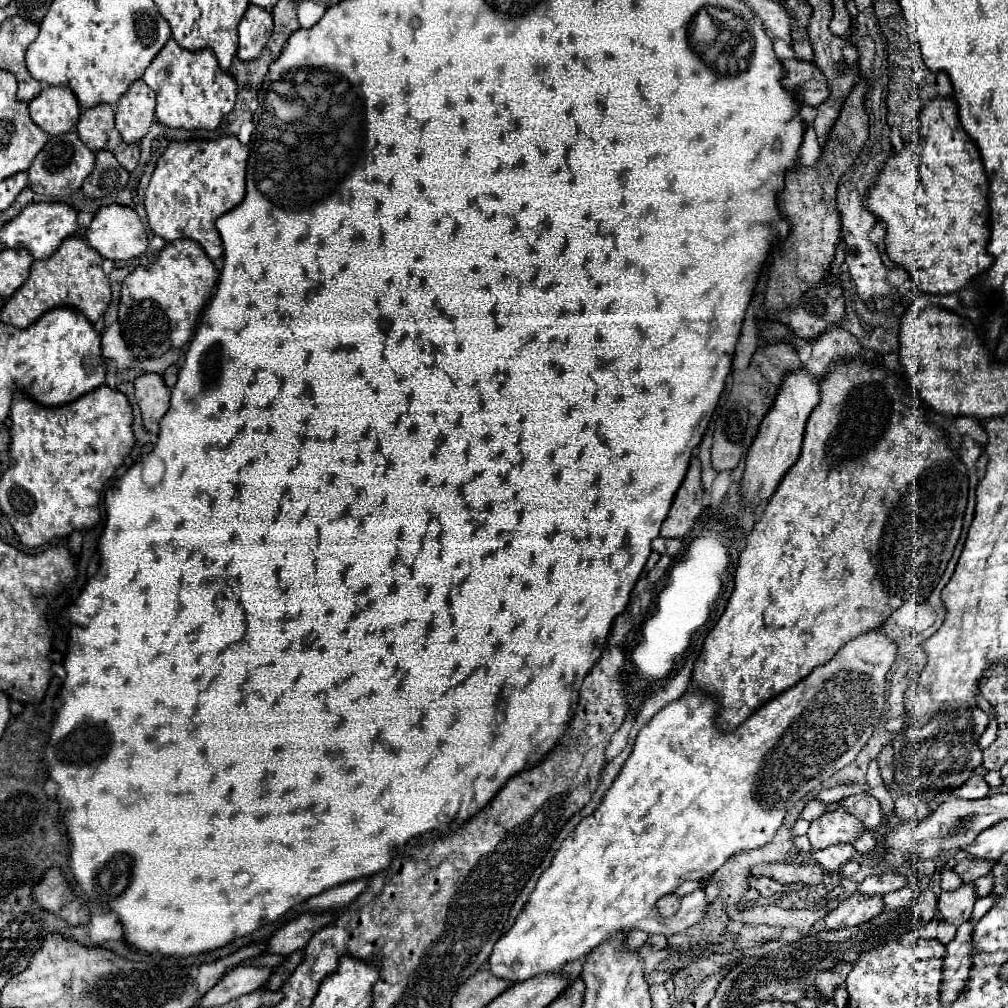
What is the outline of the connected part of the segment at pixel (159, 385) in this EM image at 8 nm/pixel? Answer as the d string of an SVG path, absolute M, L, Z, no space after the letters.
M144 373L136 377L134 387L144 427L150 433L158 433L158 421L168 411L168 401L170 401L170 391L164 379L158 373Z

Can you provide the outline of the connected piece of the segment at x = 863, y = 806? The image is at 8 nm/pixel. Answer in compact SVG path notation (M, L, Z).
M858 793L858 795L850 795L844 797L840 801L840 809L850 811L854 817L858 817L868 829L876 829L882 821L882 809L880 803L868 795L868 793Z

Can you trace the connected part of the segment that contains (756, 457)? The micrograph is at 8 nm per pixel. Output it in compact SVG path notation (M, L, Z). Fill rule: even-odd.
M800 367L798 371L788 371L784 375L778 387L778 395L770 407L770 413L766 413L766 419L762 419L758 435L754 437L754 443L750 445L750 451L746 455L746 471L742 477L744 503L760 505L774 493L784 473L796 463L800 455L806 419L810 417L810 413L818 403L820 403L820 383L806 367Z

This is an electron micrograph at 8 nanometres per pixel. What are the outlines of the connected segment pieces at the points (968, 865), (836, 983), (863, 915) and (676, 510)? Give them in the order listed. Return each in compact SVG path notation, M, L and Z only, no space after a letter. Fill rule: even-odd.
M976 859L962 861L962 863L958 863L954 867L954 873L958 873L964 883L972 883L972 881L976 881L982 875L988 875L988 871L992 869L992 865L994 863L990 863L990 861L976 861Z
M840 963L836 969L822 971L822 973L816 977L818 995L822 995L822 999L830 999L830 1003L834 1003L834 993L836 993L836 989L838 989L840 985L844 985L850 969L852 969L850 963Z
M852 895L838 903L822 921L824 929L842 929L842 927L852 927L860 925L866 919L872 919L884 909L882 897L880 895Z
M692 457L688 473L672 501L668 517L662 523L660 535L670 539L688 535L694 521L702 513L702 497L704 497L704 489L700 483L700 461L698 457Z

